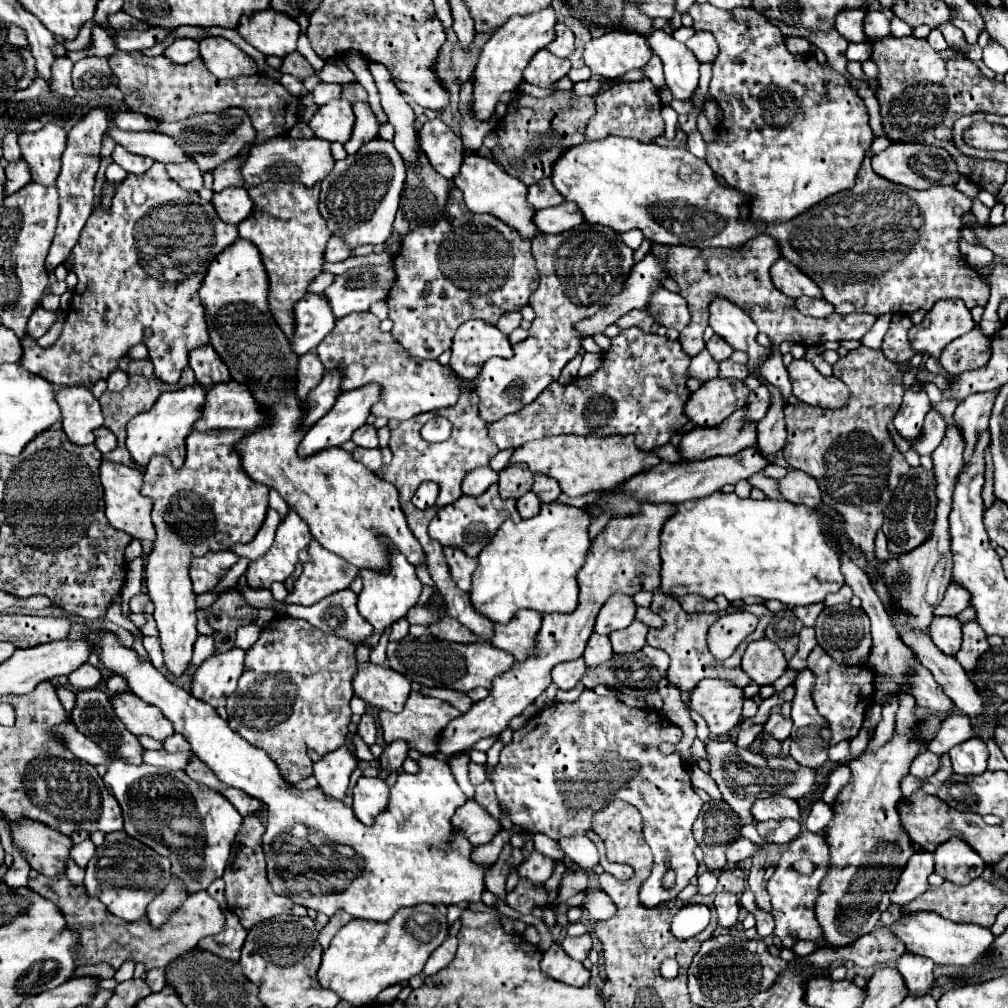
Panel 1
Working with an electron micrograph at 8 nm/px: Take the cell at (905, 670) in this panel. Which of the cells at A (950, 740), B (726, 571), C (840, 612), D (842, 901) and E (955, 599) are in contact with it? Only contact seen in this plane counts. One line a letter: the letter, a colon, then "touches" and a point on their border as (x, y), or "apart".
A: touches (949, 713)
B: touches (842, 571)
C: touches (870, 632)
D: touches (911, 694)
E: apart

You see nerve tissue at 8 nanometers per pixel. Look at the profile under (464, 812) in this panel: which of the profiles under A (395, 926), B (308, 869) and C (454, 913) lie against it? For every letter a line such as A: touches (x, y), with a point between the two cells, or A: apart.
A: apart
B: touches (456, 829)
C: apart

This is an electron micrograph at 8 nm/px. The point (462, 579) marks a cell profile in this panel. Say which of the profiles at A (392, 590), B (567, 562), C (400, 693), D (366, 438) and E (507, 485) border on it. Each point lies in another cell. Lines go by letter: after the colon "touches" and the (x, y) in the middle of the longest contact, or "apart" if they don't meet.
A: apart
B: touches (473, 573)
C: apart
D: apart
E: apart

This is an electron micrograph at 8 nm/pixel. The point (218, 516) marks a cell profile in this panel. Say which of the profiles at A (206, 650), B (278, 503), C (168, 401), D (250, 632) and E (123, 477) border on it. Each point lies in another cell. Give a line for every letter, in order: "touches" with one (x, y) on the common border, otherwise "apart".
A: touches (193, 647)
B: touches (268, 498)
C: touches (169, 457)
D: apart
E: touches (151, 509)

